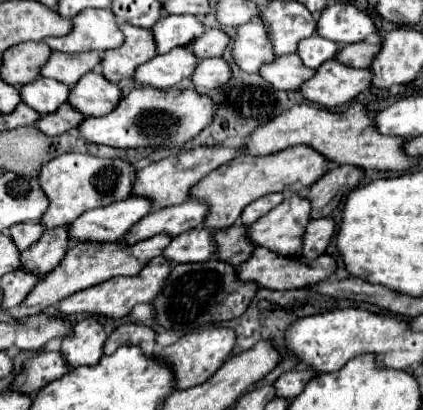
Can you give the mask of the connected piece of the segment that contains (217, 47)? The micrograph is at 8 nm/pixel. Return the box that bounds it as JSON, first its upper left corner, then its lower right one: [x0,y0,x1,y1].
[189,29,229,59]

